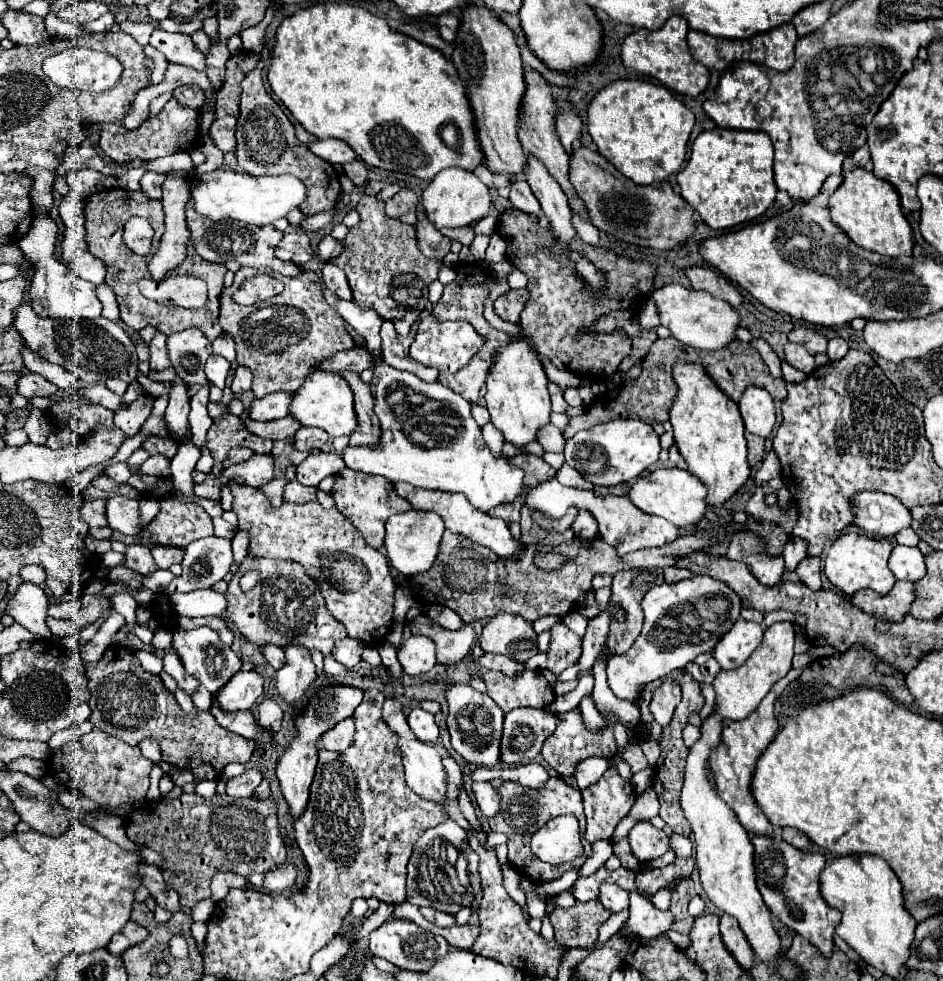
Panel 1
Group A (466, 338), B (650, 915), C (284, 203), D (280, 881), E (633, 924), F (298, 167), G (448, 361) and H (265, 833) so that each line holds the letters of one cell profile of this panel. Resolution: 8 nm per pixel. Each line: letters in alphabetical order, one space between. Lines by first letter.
A G
B E
C
D
F
H

